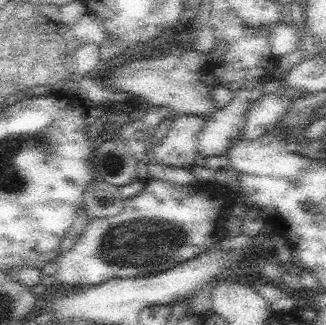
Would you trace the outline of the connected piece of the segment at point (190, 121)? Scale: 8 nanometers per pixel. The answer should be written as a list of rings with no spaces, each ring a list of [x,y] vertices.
[[[174,116],[162,144],[150,148],[150,162],[178,168],[194,166],[192,160],[194,156],[198,156],[198,134],[202,132],[206,122],[208,116]]]

